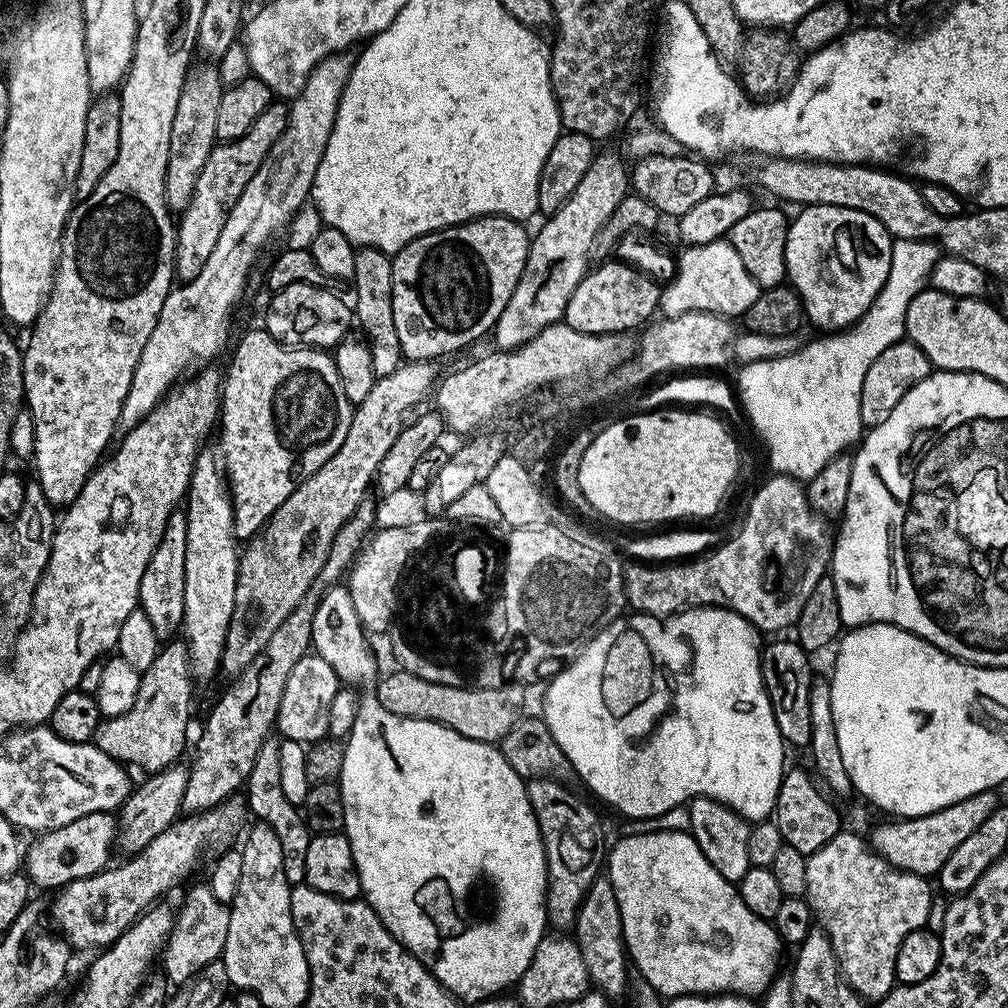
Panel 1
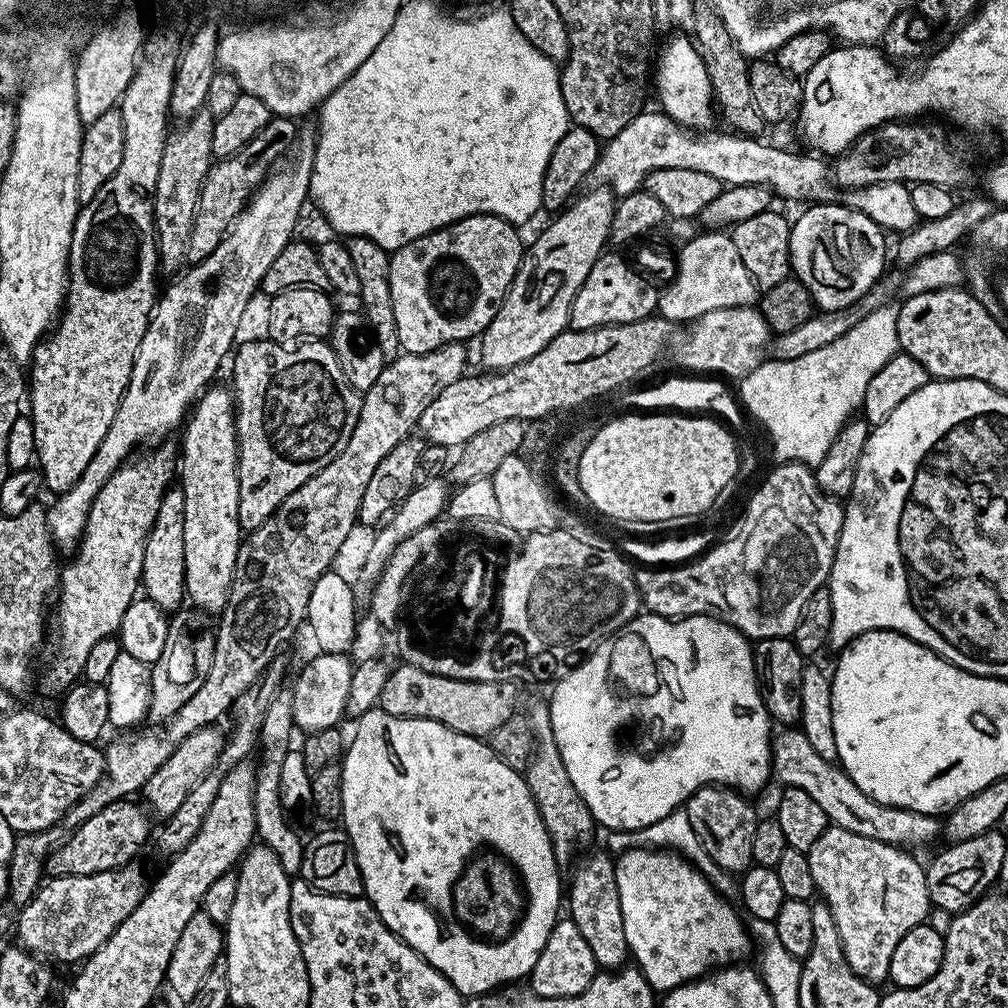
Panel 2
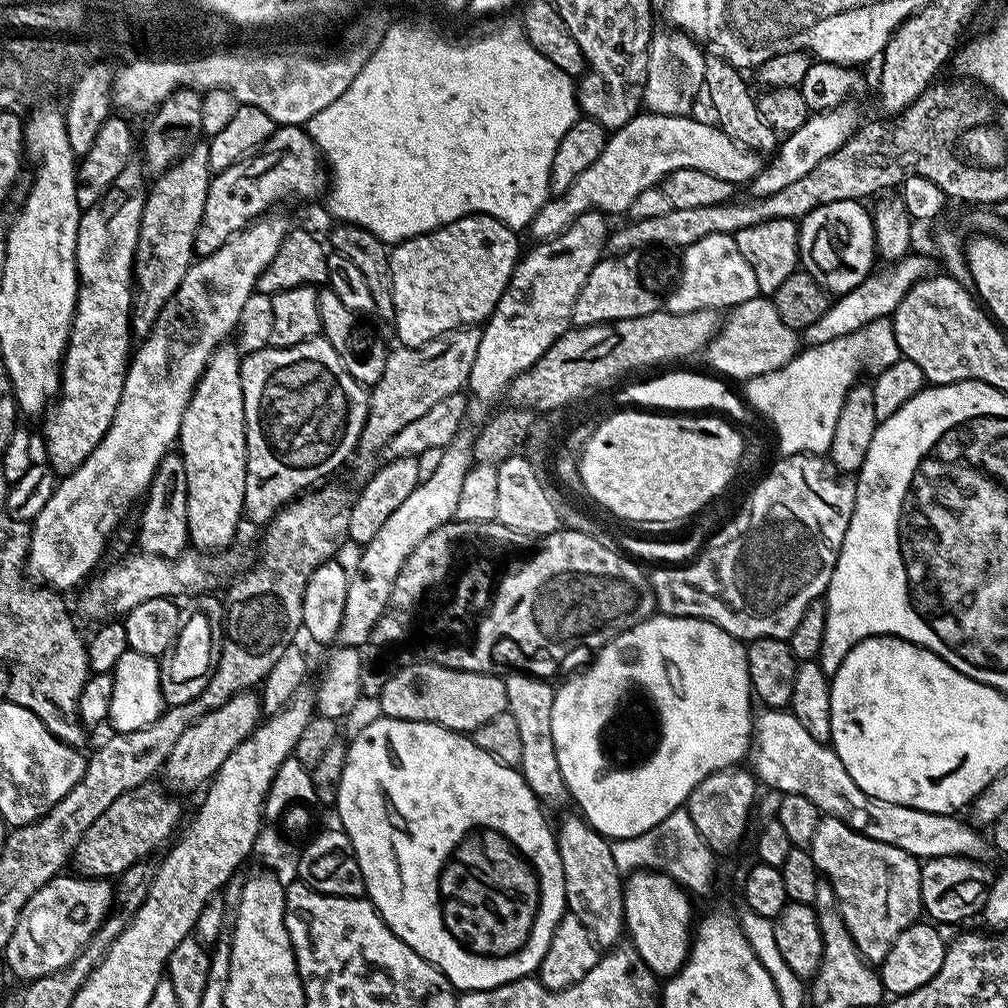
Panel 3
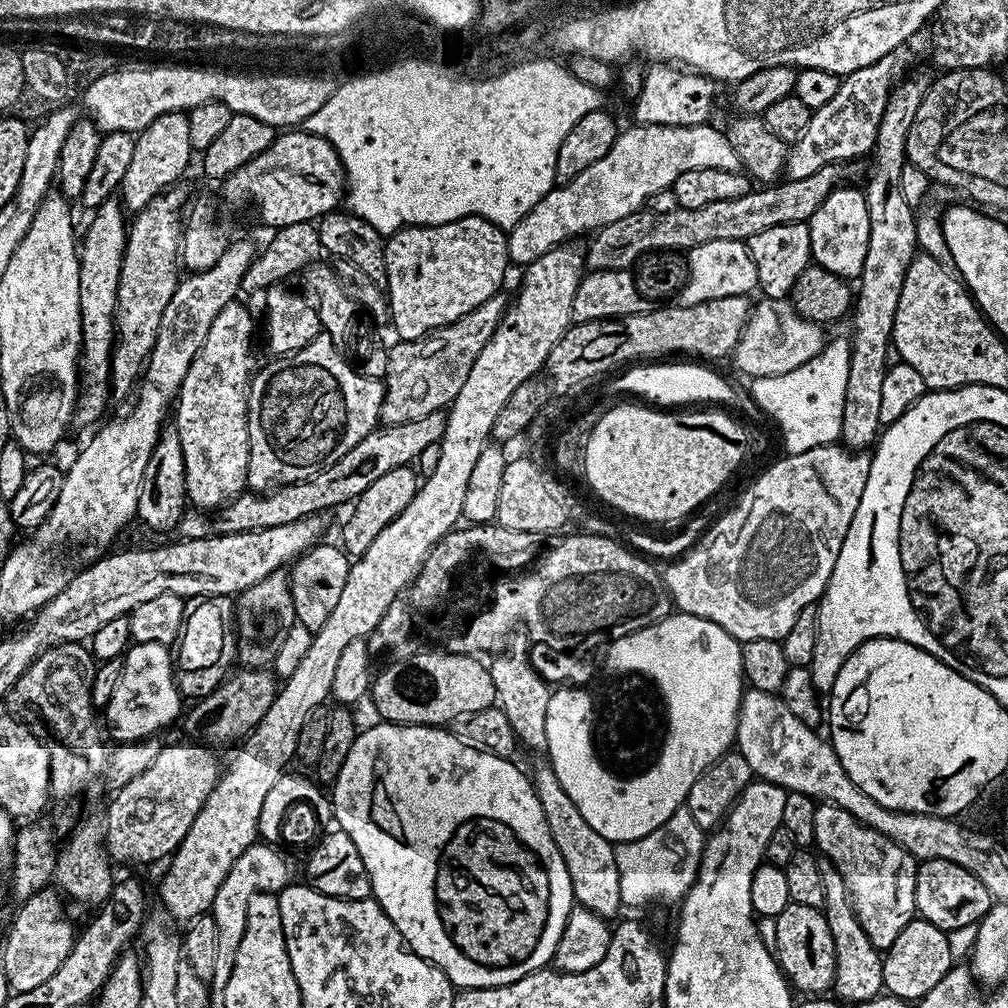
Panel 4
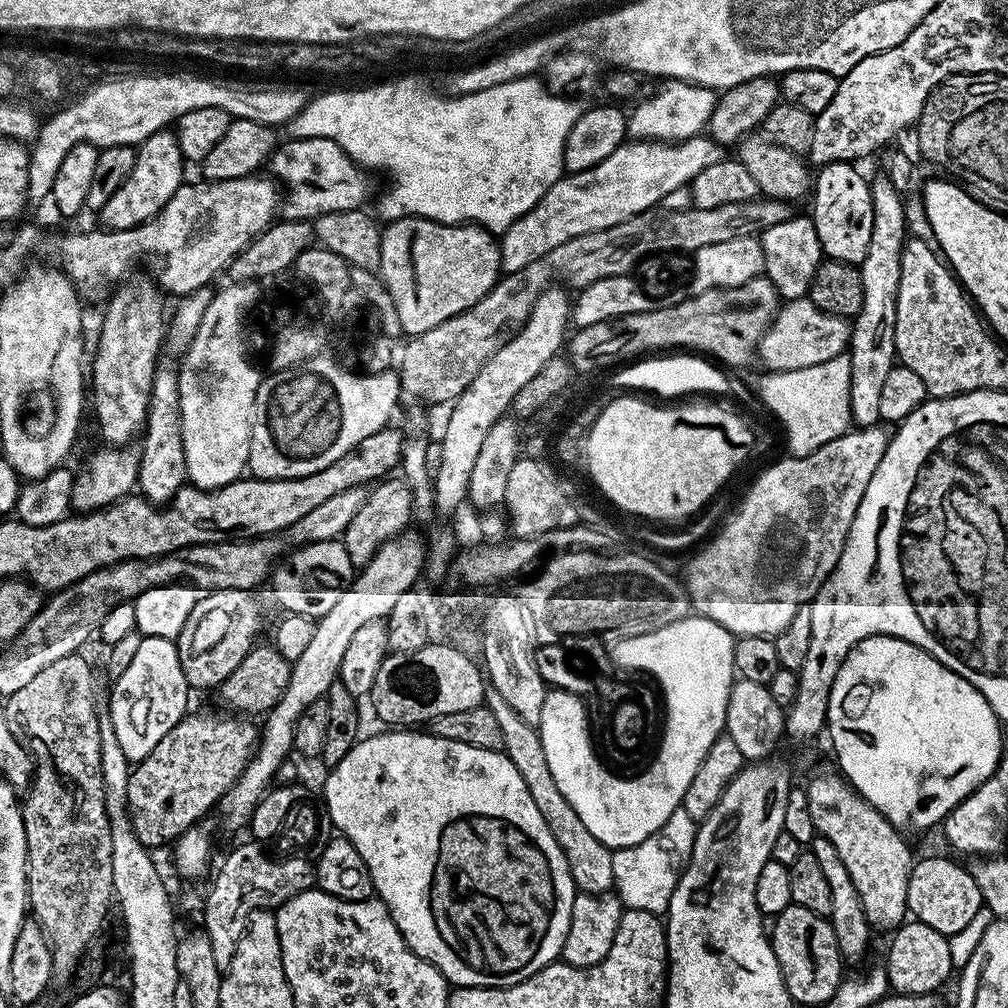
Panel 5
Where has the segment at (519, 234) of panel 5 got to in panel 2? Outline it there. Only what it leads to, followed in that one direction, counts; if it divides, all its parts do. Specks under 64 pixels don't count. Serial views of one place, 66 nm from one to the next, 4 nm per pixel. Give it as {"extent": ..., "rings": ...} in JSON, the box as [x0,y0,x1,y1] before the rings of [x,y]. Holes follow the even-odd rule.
{"extent":[591,110,837,202],"rings":[[[645,110],[639,116],[635,116],[612,140],[603,145],[600,153],[600,161],[594,166],[591,179],[597,185],[607,186],[615,192],[617,197],[624,197],[642,188],[644,179],[654,170],[663,168],[681,168],[682,170],[702,170],[702,174],[710,174],[718,178],[721,185],[735,184],[765,184],[777,197],[784,200],[808,200],[804,202],[832,202],[837,199],[837,189],[830,179],[830,164],[823,155],[811,154],[812,156],[799,156],[796,152],[787,152],[784,148],[775,148],[772,144],[763,144],[760,138],[753,138],[743,134],[728,134],[723,136],[717,130],[708,130],[701,134],[699,131],[686,128],[677,124],[675,120],[665,116],[663,111]]]}

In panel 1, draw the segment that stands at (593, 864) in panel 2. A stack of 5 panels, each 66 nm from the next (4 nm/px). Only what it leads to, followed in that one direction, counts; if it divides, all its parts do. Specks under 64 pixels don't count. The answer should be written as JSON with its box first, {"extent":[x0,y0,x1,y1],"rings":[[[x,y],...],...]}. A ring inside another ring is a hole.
{"extent":[574,878,630,1002],"rings":[[[598,878],[590,886],[586,898],[576,915],[574,939],[582,950],[582,958],[586,961],[586,970],[591,987],[616,1002],[624,996],[628,988],[628,972],[630,961],[628,947],[624,945],[622,934],[622,914],[618,906],[618,898],[614,894],[614,886],[606,878]]]}

